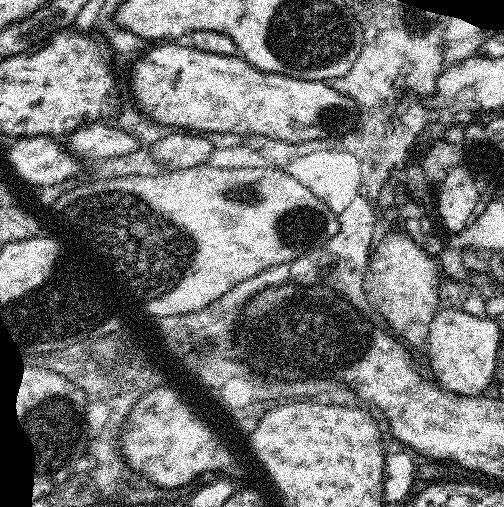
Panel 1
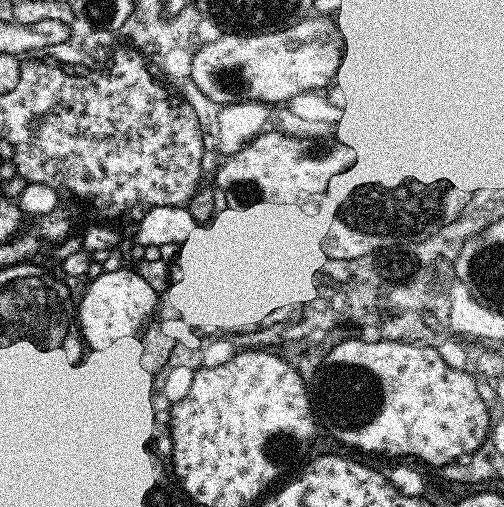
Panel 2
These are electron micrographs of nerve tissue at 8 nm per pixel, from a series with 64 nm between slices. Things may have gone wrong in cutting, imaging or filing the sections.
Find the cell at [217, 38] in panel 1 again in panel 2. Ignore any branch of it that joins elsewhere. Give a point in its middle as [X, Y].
[328, 2]

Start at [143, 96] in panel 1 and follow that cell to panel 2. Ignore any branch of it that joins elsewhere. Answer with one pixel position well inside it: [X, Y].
[276, 68]

